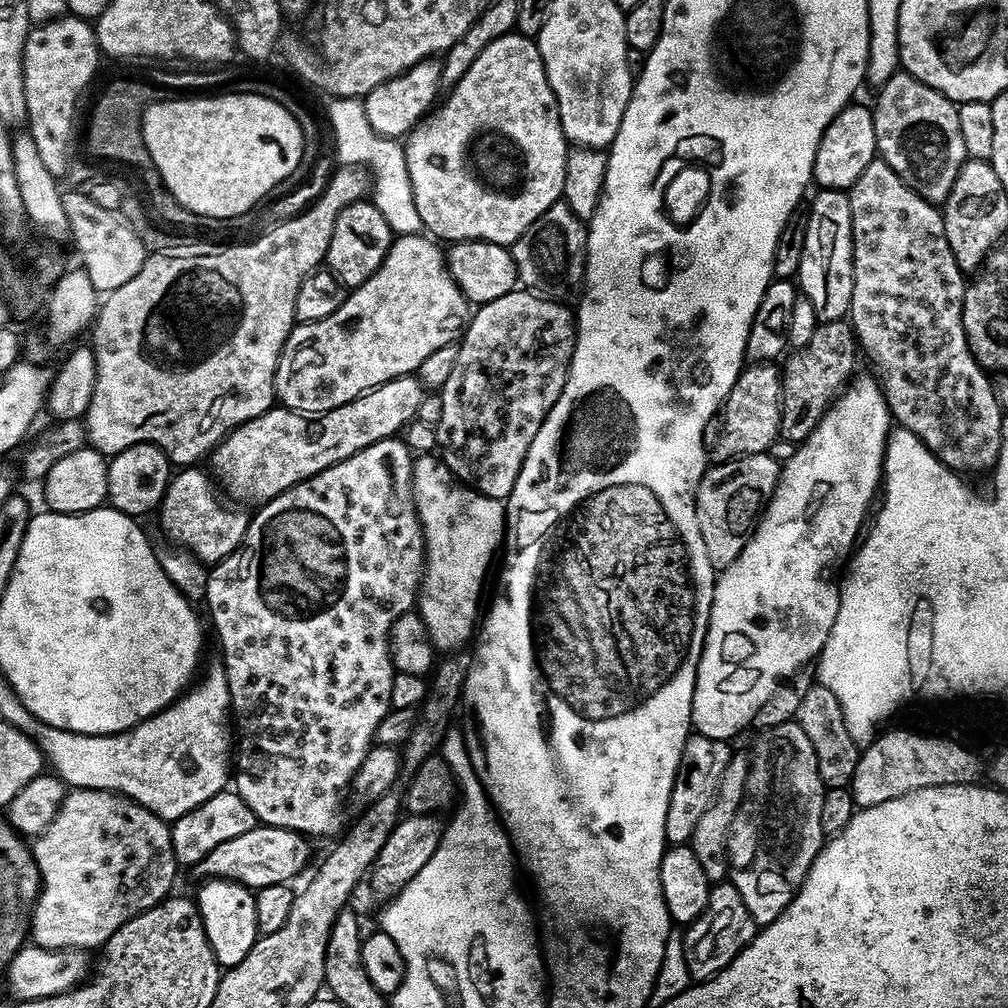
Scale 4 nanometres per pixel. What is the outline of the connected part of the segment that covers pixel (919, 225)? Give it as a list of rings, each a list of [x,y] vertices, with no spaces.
[[[874,158],[862,170],[848,192],[850,202],[850,218],[852,219],[852,306],[850,309],[850,323],[859,347],[868,355],[870,363],[876,367],[879,387],[882,389],[882,400],[886,405],[891,419],[910,434],[914,434],[928,449],[937,456],[948,468],[957,474],[964,472],[984,472],[995,469],[997,460],[1001,459],[1000,443],[1004,440],[1004,416],[1000,407],[1000,397],[994,384],[988,381],[985,369],[973,356],[968,345],[968,335],[962,322],[964,313],[964,290],[966,287],[965,273],[960,271],[958,262],[950,250],[950,242],[946,242],[946,226],[943,211],[937,205],[931,204],[924,196],[920,196],[916,189],[908,184],[890,167],[886,161]]]

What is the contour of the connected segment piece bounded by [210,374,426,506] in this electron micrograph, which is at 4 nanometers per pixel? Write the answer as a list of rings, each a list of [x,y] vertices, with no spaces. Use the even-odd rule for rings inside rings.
[[[409,374],[396,376],[392,380],[380,384],[377,388],[371,388],[369,392],[356,396],[342,406],[331,408],[330,411],[313,415],[311,418],[305,413],[294,412],[291,408],[273,406],[258,418],[248,420],[245,424],[239,424],[237,428],[233,428],[221,439],[210,456],[210,461],[212,460],[211,475],[221,489],[224,487],[233,496],[233,498],[231,497],[233,501],[244,506],[267,504],[268,501],[273,500],[288,488],[294,487],[301,480],[306,480],[309,476],[334,466],[350,454],[358,454],[358,450],[379,440],[395,437],[399,433],[396,431],[408,419],[411,421],[415,417],[424,395],[426,395],[425,387],[415,375]]]

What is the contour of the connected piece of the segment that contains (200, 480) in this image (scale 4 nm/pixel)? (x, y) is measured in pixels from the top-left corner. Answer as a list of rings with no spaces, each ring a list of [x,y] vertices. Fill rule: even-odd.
[[[200,466],[181,467],[168,481],[168,489],[160,499],[158,515],[160,528],[176,543],[173,545],[191,552],[201,564],[211,566],[226,559],[240,545],[248,529],[250,516],[244,513],[247,511],[243,507],[223,504],[216,497],[217,489],[209,473],[205,469],[204,472]]]

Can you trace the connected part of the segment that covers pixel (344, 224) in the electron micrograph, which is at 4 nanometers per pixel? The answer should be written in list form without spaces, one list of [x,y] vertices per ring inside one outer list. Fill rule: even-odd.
[[[369,199],[355,200],[344,206],[338,219],[334,222],[334,233],[331,234],[327,247],[325,263],[336,273],[345,287],[353,288],[361,285],[376,272],[388,253],[394,239],[394,233],[386,223],[386,218]]]

